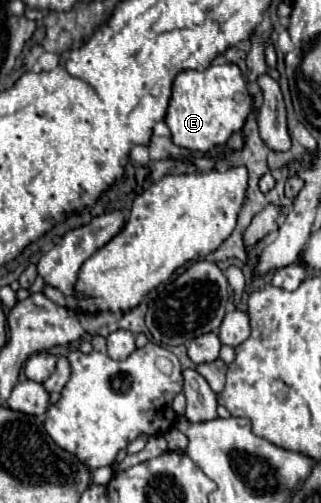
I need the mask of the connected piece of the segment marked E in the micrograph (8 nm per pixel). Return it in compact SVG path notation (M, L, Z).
M215 64L203 72L183 70L177 74L165 122L177 146L205 154L215 146L223 146L235 132L241 132L249 112L251 96L241 70L235 64Z

